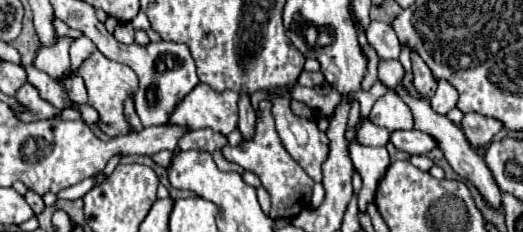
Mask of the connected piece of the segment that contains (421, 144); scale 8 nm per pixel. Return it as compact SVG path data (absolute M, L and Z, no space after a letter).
M409 129L409 131L393 131L389 135L389 141L399 149L405 151L409 155L423 155L429 153L431 149L437 147L435 139L423 131L417 129Z

